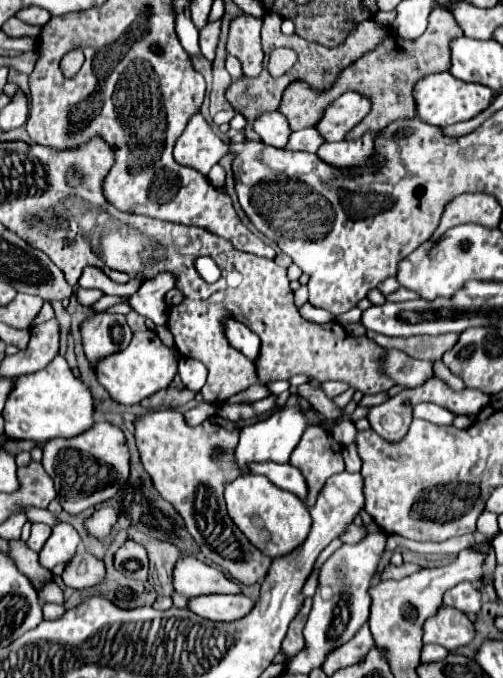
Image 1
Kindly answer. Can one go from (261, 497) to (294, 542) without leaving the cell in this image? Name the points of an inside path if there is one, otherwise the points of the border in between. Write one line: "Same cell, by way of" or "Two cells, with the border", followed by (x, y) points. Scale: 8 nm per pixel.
Same cell, by way of (275, 508), (276, 528)

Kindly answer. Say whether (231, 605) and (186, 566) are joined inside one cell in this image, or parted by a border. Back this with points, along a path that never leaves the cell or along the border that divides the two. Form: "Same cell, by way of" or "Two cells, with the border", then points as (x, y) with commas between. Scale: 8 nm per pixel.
Two cells, with the border (189, 599), (198, 596), (209, 596), (214, 594), (234, 595), (241, 593)

